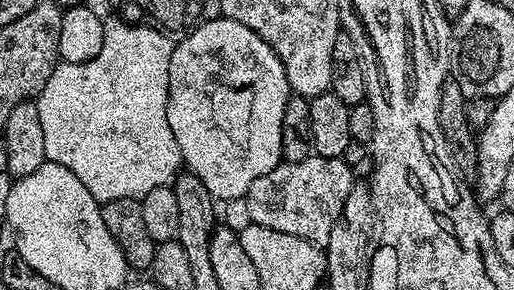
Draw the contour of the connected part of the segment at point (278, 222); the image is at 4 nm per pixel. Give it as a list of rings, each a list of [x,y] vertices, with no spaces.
[[[310,157],[298,163],[277,164],[271,173],[255,177],[248,193],[243,197],[248,222],[291,233],[318,245],[325,245],[331,231],[343,213],[344,203],[355,182],[354,168],[348,167],[344,158],[323,159]]]

